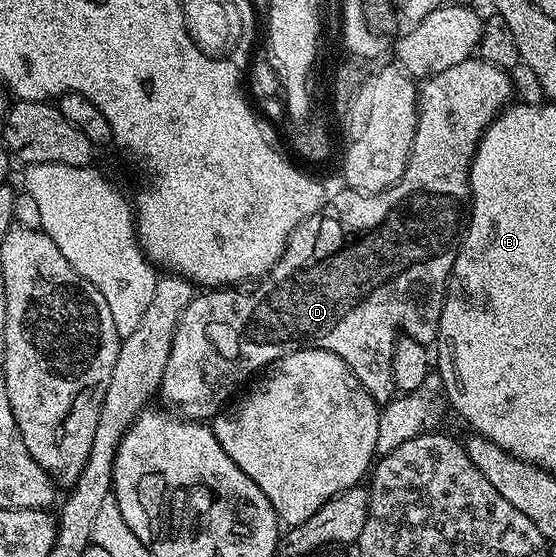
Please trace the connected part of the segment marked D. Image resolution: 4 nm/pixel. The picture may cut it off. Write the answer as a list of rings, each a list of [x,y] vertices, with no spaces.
[[[471,57],[458,62],[458,65],[453,65],[436,75],[425,78],[418,91],[418,114],[412,152],[408,154],[408,164],[402,173],[402,177],[393,187],[387,187],[384,191],[365,193],[343,189],[344,191],[338,192],[333,199],[331,196],[324,206],[318,209],[318,213],[314,213],[302,225],[293,227],[292,235],[288,239],[282,257],[272,266],[271,271],[259,280],[260,288],[257,291],[208,289],[200,293],[204,295],[197,294],[192,298],[190,305],[186,307],[186,313],[180,318],[178,329],[174,335],[174,345],[170,349],[170,361],[166,361],[166,373],[160,378],[159,398],[164,398],[169,403],[167,406],[185,419],[208,421],[219,415],[229,400],[241,390],[240,383],[245,382],[244,384],[247,384],[253,376],[263,372],[268,364],[273,363],[276,359],[281,359],[283,355],[288,355],[291,351],[298,351],[301,347],[317,347],[342,357],[342,361],[346,361],[346,365],[354,373],[354,377],[358,377],[358,381],[364,386],[366,393],[370,393],[370,397],[377,405],[385,405],[391,402],[397,394],[394,385],[394,369],[392,368],[392,350],[398,336],[409,335],[411,339],[421,341],[435,340],[438,317],[444,308],[444,293],[448,291],[447,282],[452,275],[454,261],[458,257],[460,242],[464,240],[466,216],[470,211],[472,158],[476,152],[476,146],[480,144],[480,136],[483,135],[485,129],[496,120],[501,111],[513,102],[512,77],[509,72],[490,65],[484,59]]]

